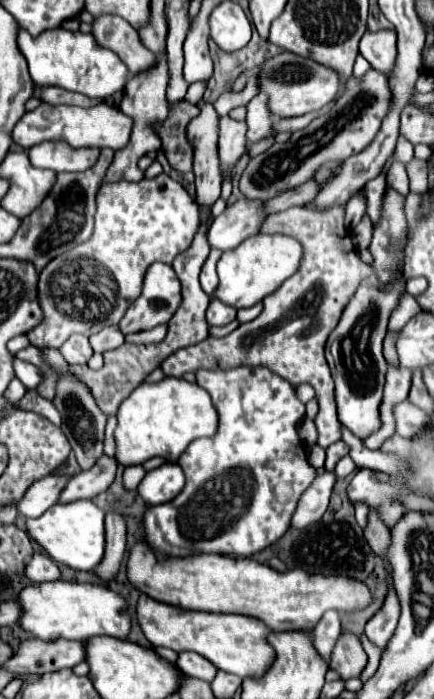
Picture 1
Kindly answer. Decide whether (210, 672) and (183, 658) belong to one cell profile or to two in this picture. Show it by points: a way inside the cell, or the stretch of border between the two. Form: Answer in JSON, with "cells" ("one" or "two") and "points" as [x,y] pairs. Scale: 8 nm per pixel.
{"cells":"one","points":[[196,670]]}

